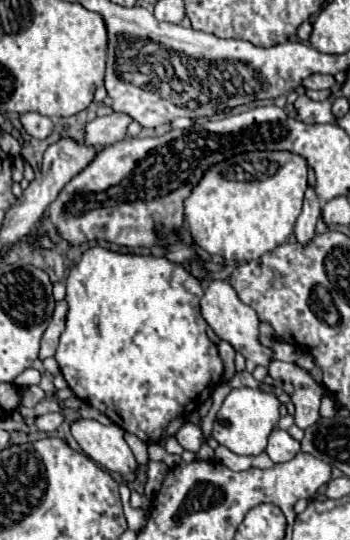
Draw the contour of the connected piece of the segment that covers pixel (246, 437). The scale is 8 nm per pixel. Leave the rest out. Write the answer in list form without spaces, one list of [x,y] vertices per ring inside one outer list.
[[[231,389],[231,393],[225,397],[217,421],[213,425],[211,435],[217,439],[219,445],[225,445],[229,451],[237,455],[259,455],[267,447],[267,437],[273,431],[273,427],[279,421],[279,399],[263,389]]]

